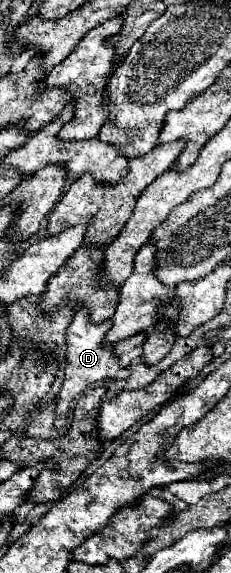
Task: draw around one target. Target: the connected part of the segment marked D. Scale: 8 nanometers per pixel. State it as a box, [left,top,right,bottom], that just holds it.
[56,307,130,427]

